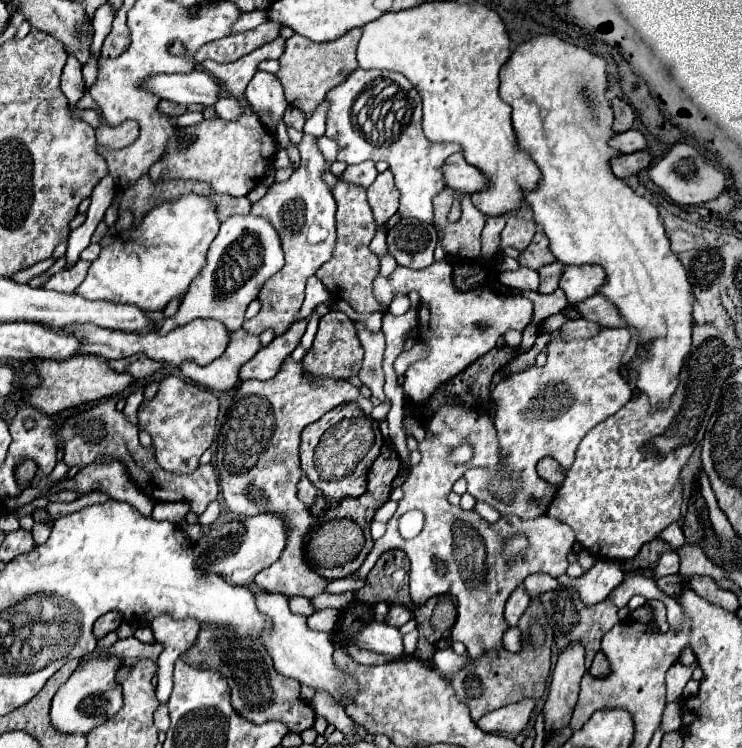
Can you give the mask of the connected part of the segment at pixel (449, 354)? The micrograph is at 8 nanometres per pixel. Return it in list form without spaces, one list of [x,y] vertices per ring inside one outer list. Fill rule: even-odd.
[[[445,260],[433,262],[429,268],[423,268],[423,270],[409,270],[409,268],[397,266],[391,278],[377,276],[373,282],[373,292],[384,313],[388,311],[395,292],[411,292],[411,290],[417,290],[421,296],[421,302],[419,302],[421,342],[429,346],[429,356],[421,362],[415,362],[405,374],[405,382],[403,382],[405,394],[415,402],[423,402],[431,398],[439,384],[445,384],[445,380],[457,376],[479,356],[493,350],[497,340],[507,330],[519,328],[519,332],[523,332],[523,328],[531,322],[531,316],[533,316],[531,300],[525,298],[523,294],[501,296],[491,290],[459,292],[453,286],[449,264]]]

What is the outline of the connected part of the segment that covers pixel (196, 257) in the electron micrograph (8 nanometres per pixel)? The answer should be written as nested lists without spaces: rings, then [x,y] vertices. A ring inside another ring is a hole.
[[[197,194],[179,198],[177,202],[165,202],[153,208],[143,222],[131,226],[129,230],[115,236],[109,248],[103,248],[99,258],[91,264],[87,278],[75,290],[87,300],[113,300],[115,304],[137,304],[141,310],[163,310],[175,296],[183,298],[191,280],[205,266],[207,250],[219,232],[219,218],[215,206]]]

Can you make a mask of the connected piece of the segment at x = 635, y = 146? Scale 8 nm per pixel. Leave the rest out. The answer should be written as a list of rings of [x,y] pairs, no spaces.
[[[627,130],[627,132],[621,132],[621,134],[615,134],[611,140],[609,140],[609,146],[619,150],[621,154],[631,154],[631,152],[637,152],[637,150],[645,150],[647,142],[645,142],[645,136],[637,130]]]

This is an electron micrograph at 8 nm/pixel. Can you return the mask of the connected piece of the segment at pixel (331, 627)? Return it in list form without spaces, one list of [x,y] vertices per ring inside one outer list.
[[[323,608],[319,612],[315,612],[313,616],[309,616],[307,624],[311,630],[323,630],[323,632],[335,632],[337,624],[341,620],[343,612],[335,610],[335,608]]]

